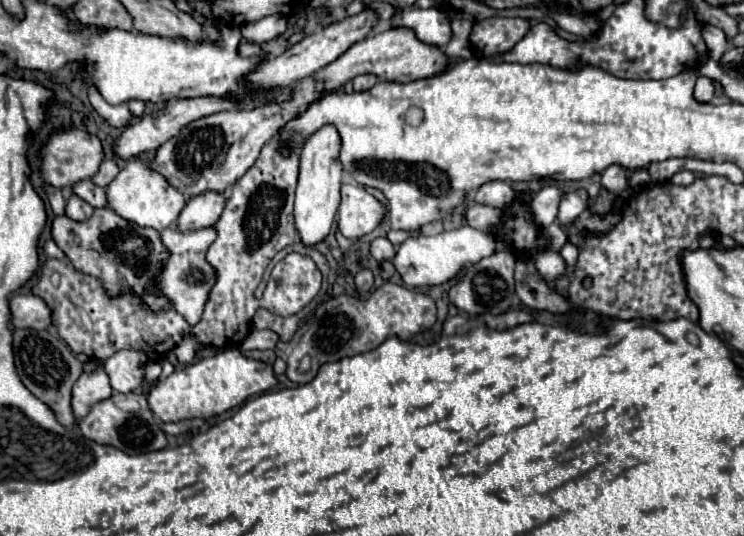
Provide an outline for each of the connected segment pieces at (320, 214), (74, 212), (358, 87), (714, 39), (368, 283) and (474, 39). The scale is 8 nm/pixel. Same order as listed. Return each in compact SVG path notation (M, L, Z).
M326 124L318 132L308 136L300 152L300 176L296 188L294 218L300 240L308 246L326 240L334 224L334 216L340 204L340 176L342 176L342 164L338 154L340 154L340 136L332 124Z
M72 194L72 196L68 198L66 216L70 216L72 220L88 220L88 218L92 216L92 212L94 212L94 208L92 208L88 202L84 202L80 196Z
M370 74L356 76L356 78L352 80L352 84L354 84L354 92L364 92L364 90L370 90L376 82L378 82L378 78L376 78L376 76L370 76Z
M706 24L702 28L702 36L704 36L704 42L708 46L708 52L710 52L710 58L720 62L720 58L724 56L724 52L728 49L727 36L716 26L710 26Z
M362 268L362 270L354 276L354 282L356 282L356 288L358 288L360 292L370 292L370 288L372 288L372 284L374 284L374 276L372 276L372 272L370 272L368 268Z
M484 18L474 24L470 44L476 46L484 58L490 58L498 52L508 52L528 30L530 22L524 18Z

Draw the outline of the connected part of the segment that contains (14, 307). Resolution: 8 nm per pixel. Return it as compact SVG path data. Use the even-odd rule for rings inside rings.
M14 294L10 298L10 310L12 310L12 324L16 328L46 330L52 324L52 310L40 296Z

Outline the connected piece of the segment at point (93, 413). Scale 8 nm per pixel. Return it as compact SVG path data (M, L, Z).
M114 392L108 400L94 404L88 416L84 416L78 424L84 438L94 440L98 444L110 444L126 454L144 454L144 452L156 452L166 448L166 434L162 432L162 420L158 420L152 414L144 394L138 396L134 392L128 394Z

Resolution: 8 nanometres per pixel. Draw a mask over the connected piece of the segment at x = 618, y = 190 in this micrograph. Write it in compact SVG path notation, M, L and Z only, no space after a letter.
M610 166L602 172L602 186L620 198L628 198L630 194L634 194L634 190L628 184L626 170L620 166Z

